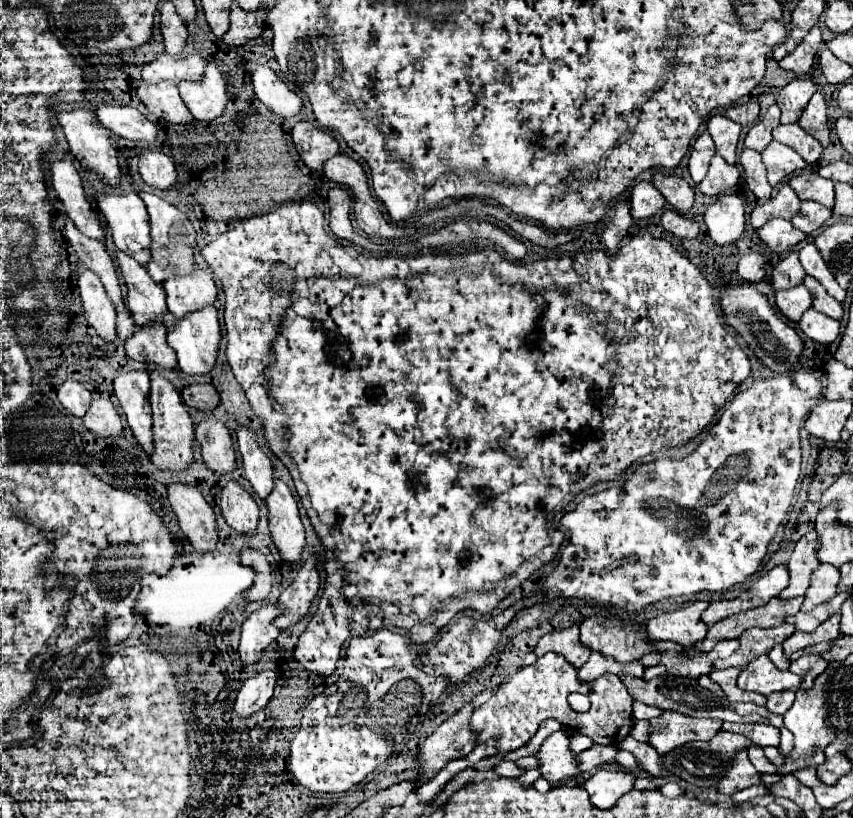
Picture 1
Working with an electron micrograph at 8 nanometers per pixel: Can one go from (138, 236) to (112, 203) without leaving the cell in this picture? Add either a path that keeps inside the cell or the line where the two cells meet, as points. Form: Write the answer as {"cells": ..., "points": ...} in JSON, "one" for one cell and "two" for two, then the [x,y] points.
{"cells":"one","points":[[126,220]]}

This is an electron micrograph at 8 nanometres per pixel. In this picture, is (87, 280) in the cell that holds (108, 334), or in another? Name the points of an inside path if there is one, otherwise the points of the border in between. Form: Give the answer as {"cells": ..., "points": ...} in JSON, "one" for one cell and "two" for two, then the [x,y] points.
{"cells":"one","points":[[90,294]]}

